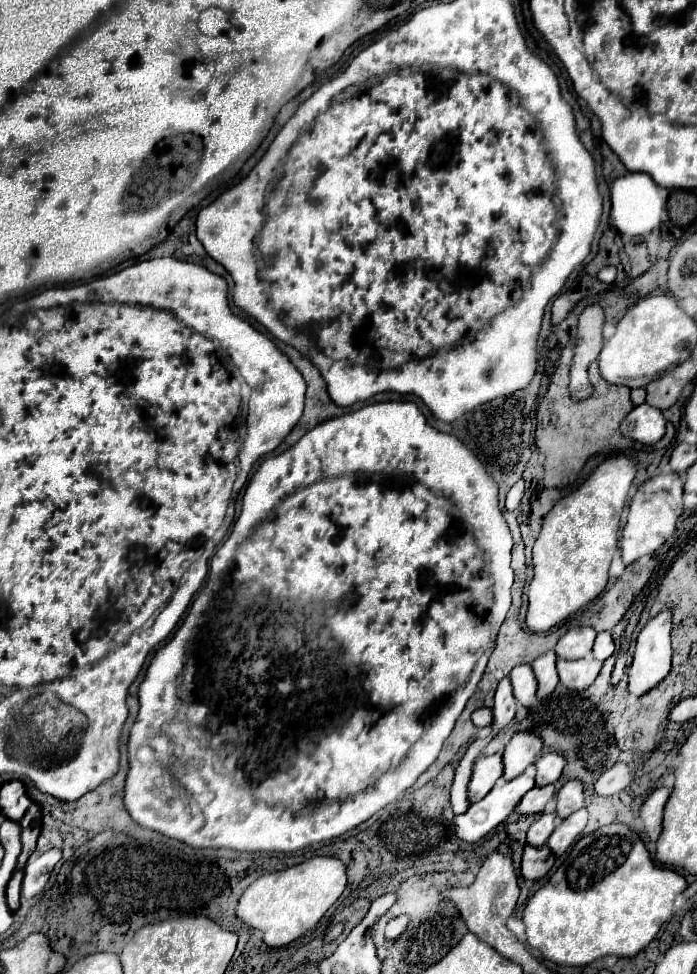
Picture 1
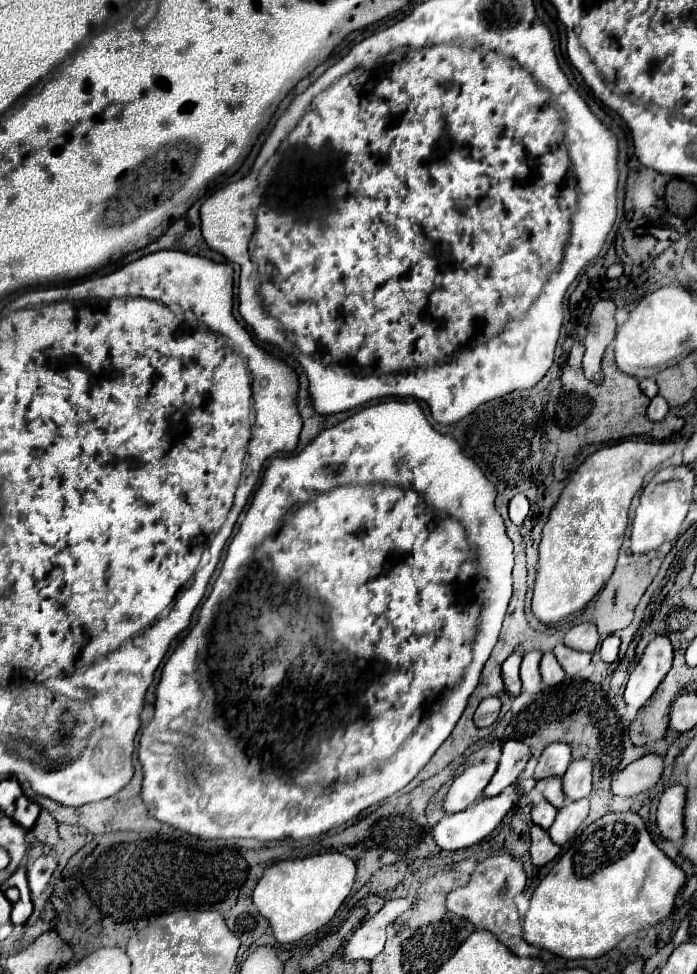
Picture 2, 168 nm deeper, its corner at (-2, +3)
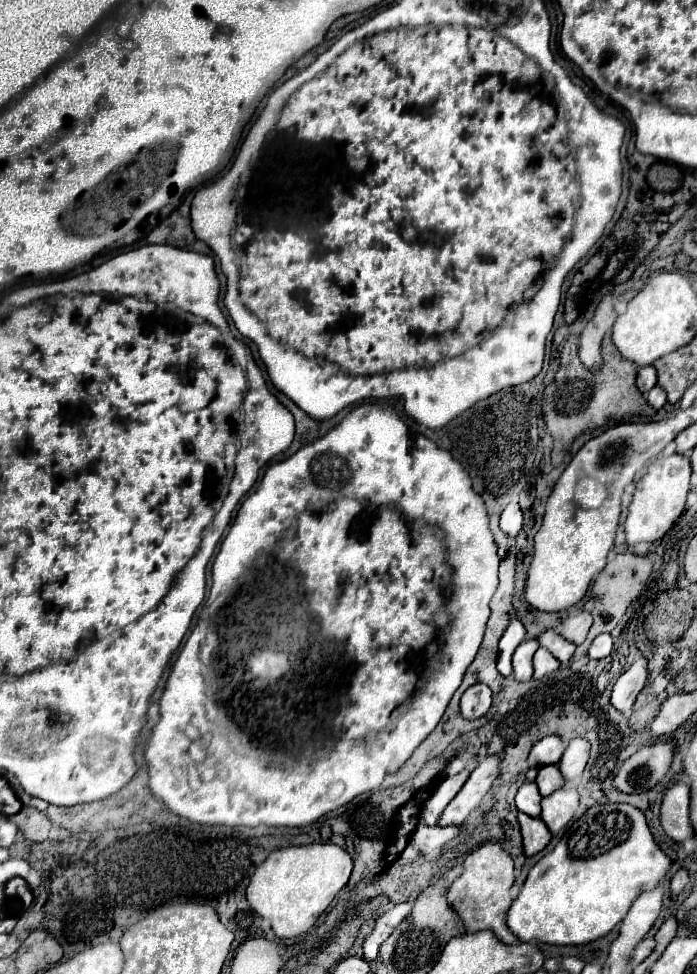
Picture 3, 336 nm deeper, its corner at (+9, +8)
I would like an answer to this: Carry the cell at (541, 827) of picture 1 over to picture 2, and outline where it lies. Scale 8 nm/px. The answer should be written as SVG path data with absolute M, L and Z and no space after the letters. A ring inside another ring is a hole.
M539 800L531 808L533 822L539 824L539 826L543 826L543 830L549 830L551 828L551 824L555 822L555 814L557 814L557 808L551 806L547 800Z

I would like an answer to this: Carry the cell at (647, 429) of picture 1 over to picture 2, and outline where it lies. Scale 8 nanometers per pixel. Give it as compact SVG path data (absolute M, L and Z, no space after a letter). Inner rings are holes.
M655 396L655 398L651 400L649 408L647 408L647 416L649 416L651 420L655 420L655 422L663 420L663 418L667 416L667 412L669 412L669 404L667 404L667 400L665 400L663 396Z

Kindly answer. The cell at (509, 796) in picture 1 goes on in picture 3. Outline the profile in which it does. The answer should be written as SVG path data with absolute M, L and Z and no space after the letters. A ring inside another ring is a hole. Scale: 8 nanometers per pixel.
M418 825L414 839L408 847L410 855L428 855L434 849L440 849L442 845L450 843L452 839L456 839L460 835L462 827L460 825Z

